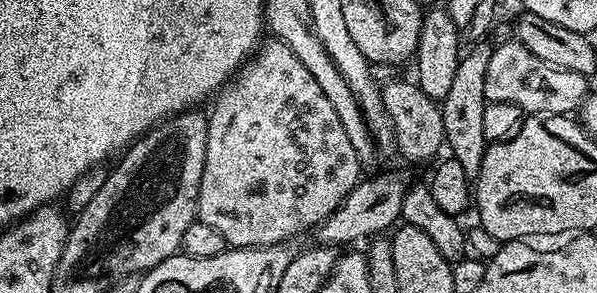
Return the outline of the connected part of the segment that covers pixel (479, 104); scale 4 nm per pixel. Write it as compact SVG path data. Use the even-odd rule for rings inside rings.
M486 39L475 41L469 47L470 53L461 54L452 87L440 104L446 132L445 148L449 156L454 157L460 167L464 167L464 175L474 179L480 171L480 163L484 163L488 144L484 139L484 107L488 104L484 95L484 75L488 71L488 59L492 59L494 47Z

